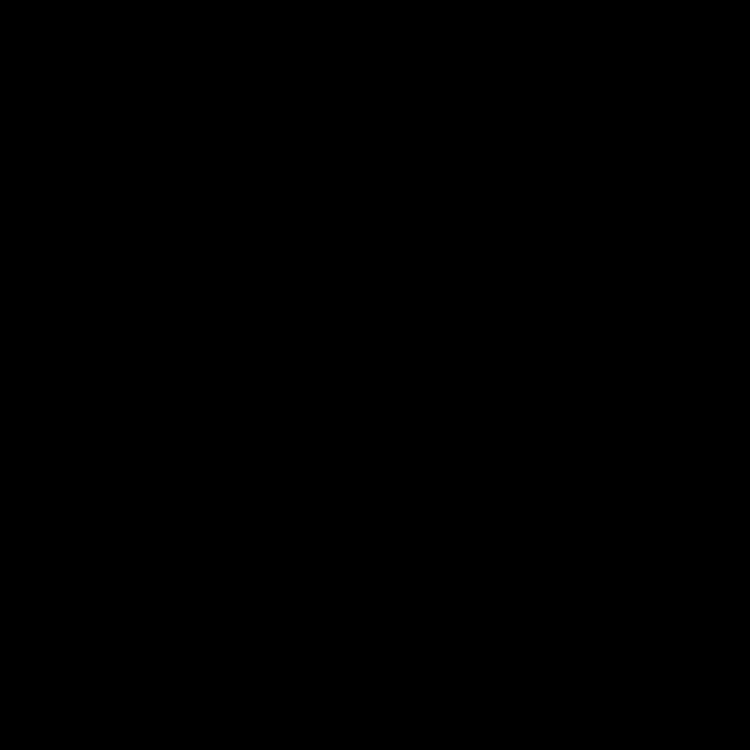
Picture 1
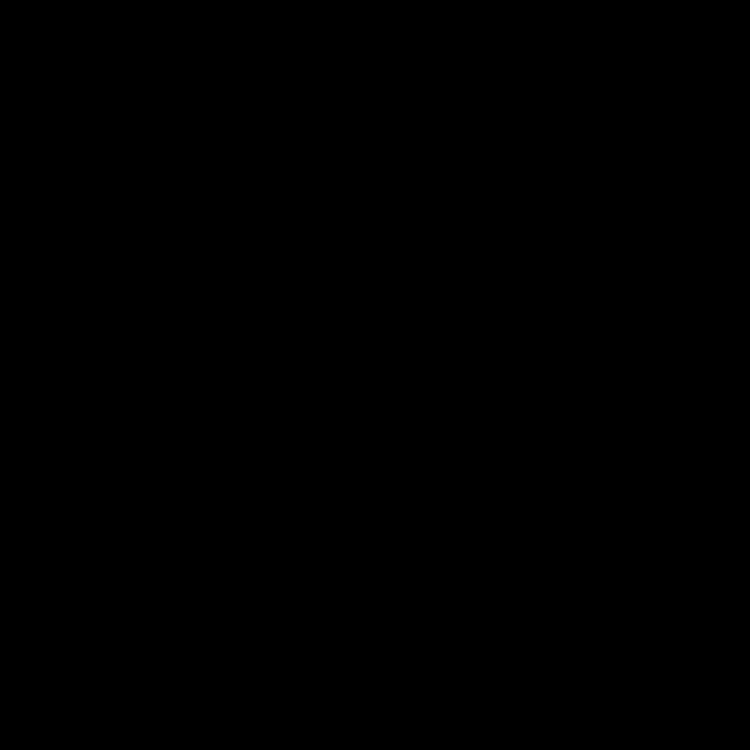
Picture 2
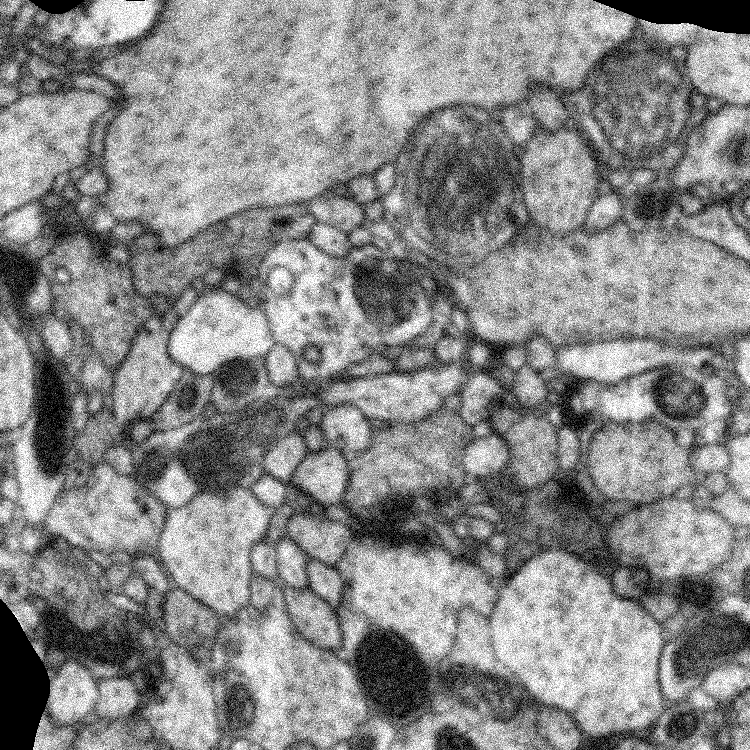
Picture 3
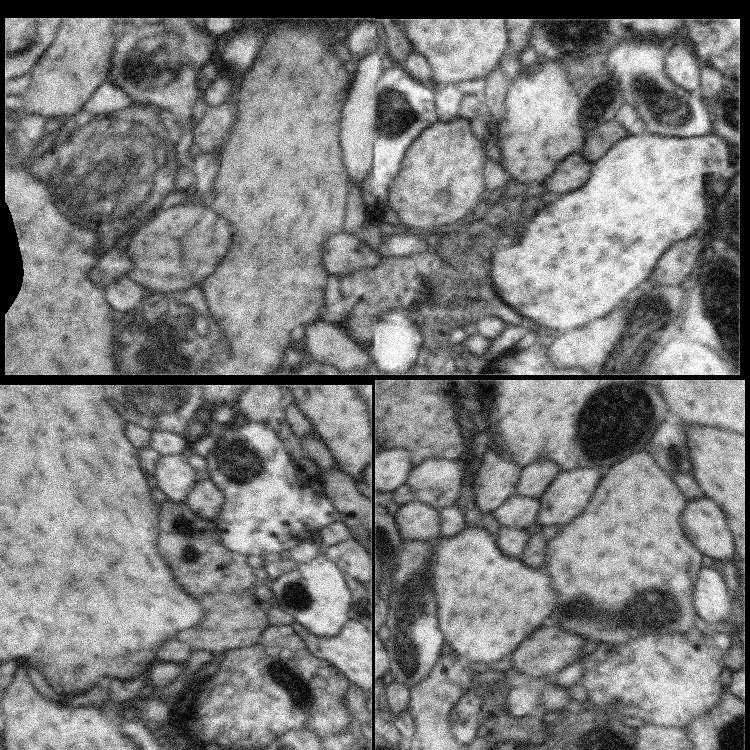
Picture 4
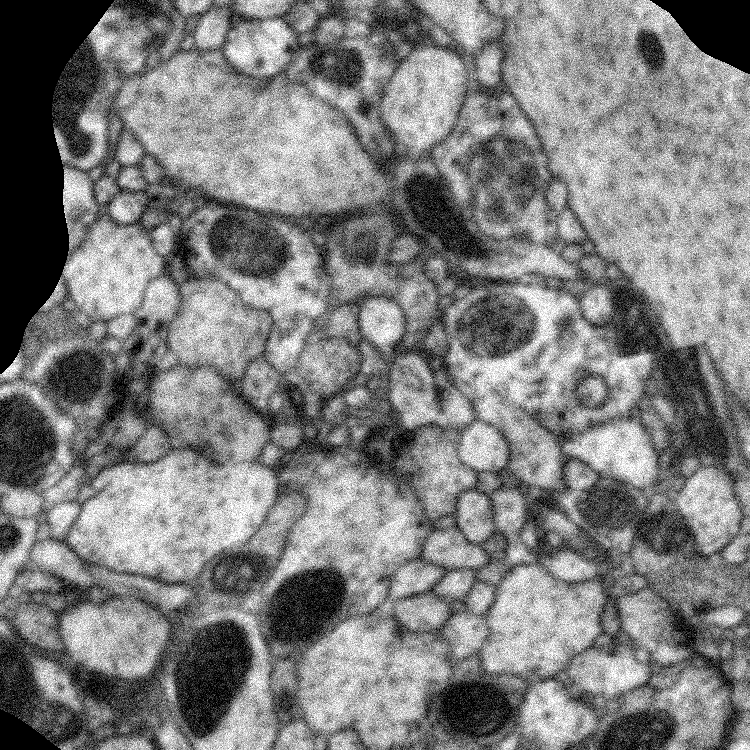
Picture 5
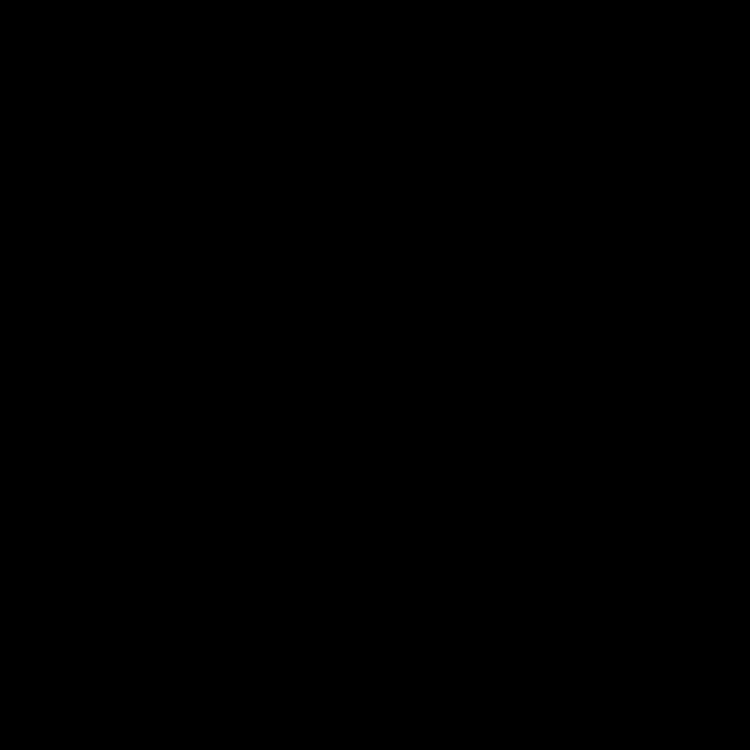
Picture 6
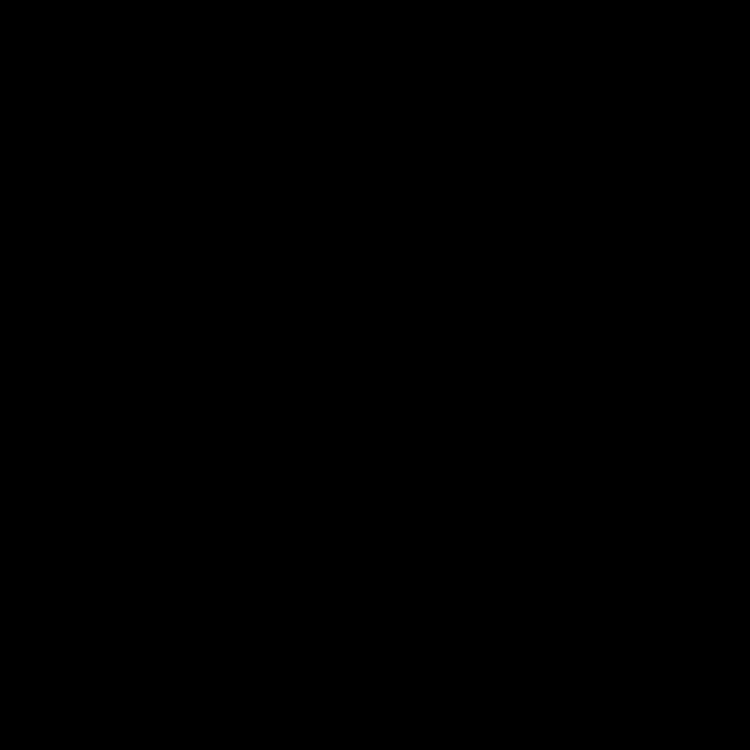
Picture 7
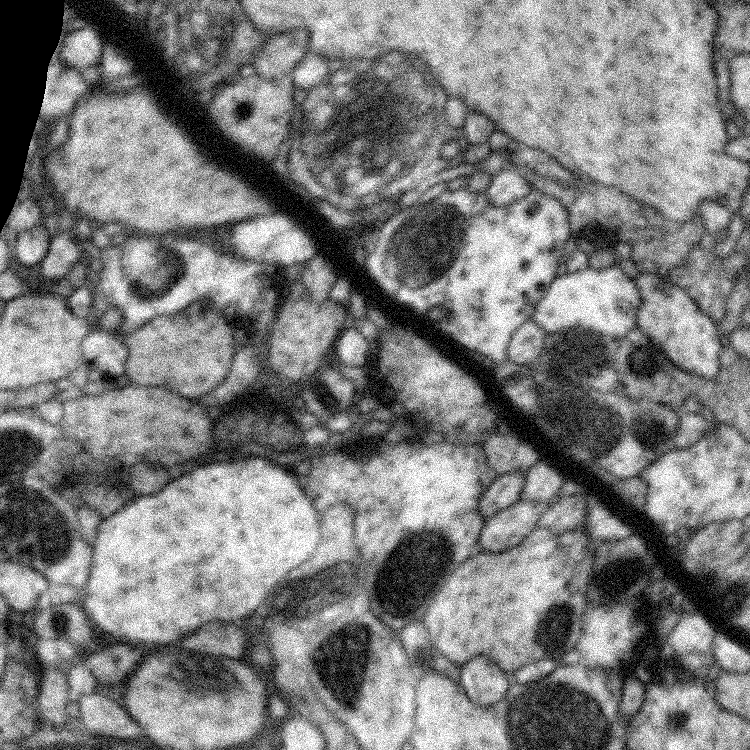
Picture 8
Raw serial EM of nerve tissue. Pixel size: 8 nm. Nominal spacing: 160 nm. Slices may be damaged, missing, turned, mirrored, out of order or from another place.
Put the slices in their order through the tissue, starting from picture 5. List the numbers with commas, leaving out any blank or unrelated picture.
5, 8, 3, 4

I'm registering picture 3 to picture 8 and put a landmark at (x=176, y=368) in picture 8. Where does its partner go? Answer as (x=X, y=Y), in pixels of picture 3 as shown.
(x=632, y=475)

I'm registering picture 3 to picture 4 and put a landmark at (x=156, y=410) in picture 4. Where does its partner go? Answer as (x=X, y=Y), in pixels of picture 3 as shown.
(x=407, y=203)

